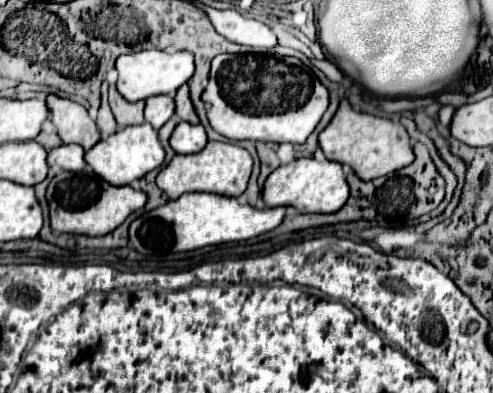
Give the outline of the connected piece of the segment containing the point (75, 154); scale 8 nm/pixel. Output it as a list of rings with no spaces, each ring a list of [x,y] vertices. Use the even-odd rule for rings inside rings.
[[[58,145],[48,149],[48,165],[58,165],[64,171],[80,171],[86,167],[84,149],[80,145]]]

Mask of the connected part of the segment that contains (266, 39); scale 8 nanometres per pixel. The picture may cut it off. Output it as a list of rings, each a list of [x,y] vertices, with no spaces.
[[[202,7],[208,15],[212,27],[232,43],[256,45],[256,47],[274,47],[276,35],[270,27],[256,19],[246,19],[238,11],[218,11],[212,7]]]

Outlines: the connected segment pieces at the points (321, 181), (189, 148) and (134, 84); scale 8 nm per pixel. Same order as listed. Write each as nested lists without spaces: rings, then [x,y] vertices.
[[[314,157],[294,159],[288,165],[274,169],[262,189],[262,201],[266,207],[294,207],[300,213],[334,213],[348,199],[348,183],[340,163],[318,161]]]
[[[178,123],[172,137],[170,137],[170,147],[176,153],[198,153],[204,149],[208,137],[202,125],[188,125],[188,123]]]
[[[158,49],[138,51],[130,55],[120,55],[116,59],[118,81],[116,89],[126,101],[144,101],[154,95],[174,95],[180,85],[184,85],[194,73],[194,57],[188,51],[166,53]]]

